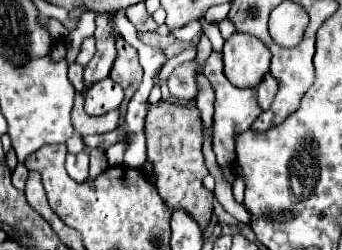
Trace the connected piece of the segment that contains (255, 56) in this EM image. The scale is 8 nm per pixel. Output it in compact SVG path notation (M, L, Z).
M235 32L223 46L225 74L239 88L257 86L269 72L269 60L271 52L263 40L245 32Z

